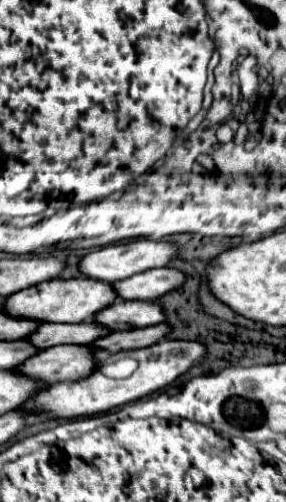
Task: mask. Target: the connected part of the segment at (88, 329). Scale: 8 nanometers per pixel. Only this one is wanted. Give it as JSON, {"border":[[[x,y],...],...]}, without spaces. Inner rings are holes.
{"border":[[[41,323],[27,341],[37,349],[43,351],[55,345],[89,345],[93,339],[111,333],[105,327],[95,327],[93,323]],[[83,337],[83,339],[77,339]]]}

